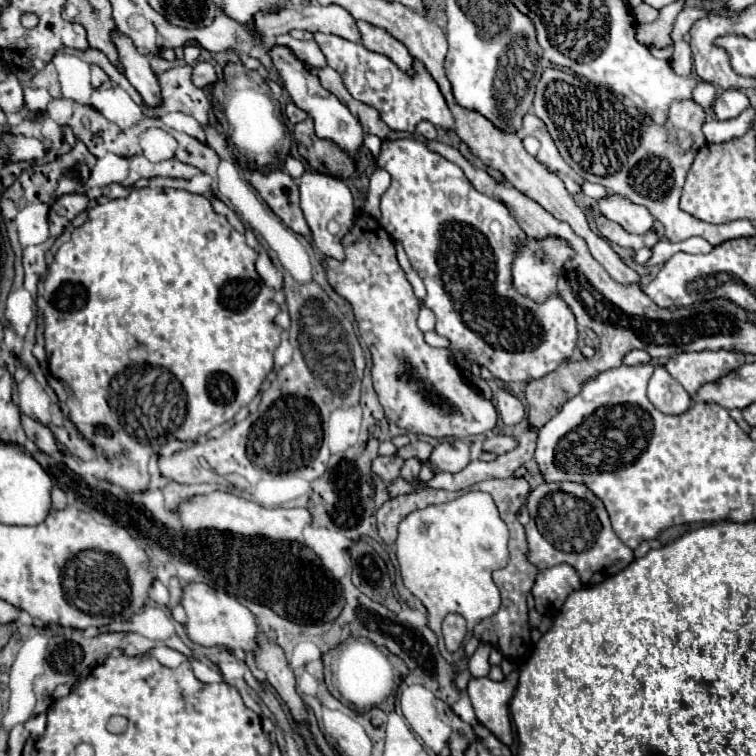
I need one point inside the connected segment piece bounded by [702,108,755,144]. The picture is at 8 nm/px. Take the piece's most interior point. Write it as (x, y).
(715, 131)

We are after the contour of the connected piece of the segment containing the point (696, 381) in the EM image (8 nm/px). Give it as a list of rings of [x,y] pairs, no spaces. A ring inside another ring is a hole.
[[[703,350],[681,352],[669,358],[667,372],[689,392],[697,392],[701,384],[713,382],[723,374],[739,368],[745,362],[745,354],[729,350]]]

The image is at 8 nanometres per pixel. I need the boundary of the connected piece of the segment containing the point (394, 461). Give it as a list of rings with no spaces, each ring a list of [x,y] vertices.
[[[377,456],[373,460],[373,472],[385,482],[397,480],[401,466],[403,466],[403,458],[399,456]]]

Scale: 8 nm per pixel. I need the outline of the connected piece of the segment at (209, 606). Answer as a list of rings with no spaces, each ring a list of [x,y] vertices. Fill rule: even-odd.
[[[191,582],[183,588],[181,594],[181,604],[187,612],[187,636],[201,646],[225,646],[229,650],[233,648],[243,648],[245,652],[255,648],[255,634],[259,632],[257,622],[253,618],[253,614],[241,606],[235,598],[227,596],[223,590],[211,588],[207,584],[199,584],[199,582]]]

